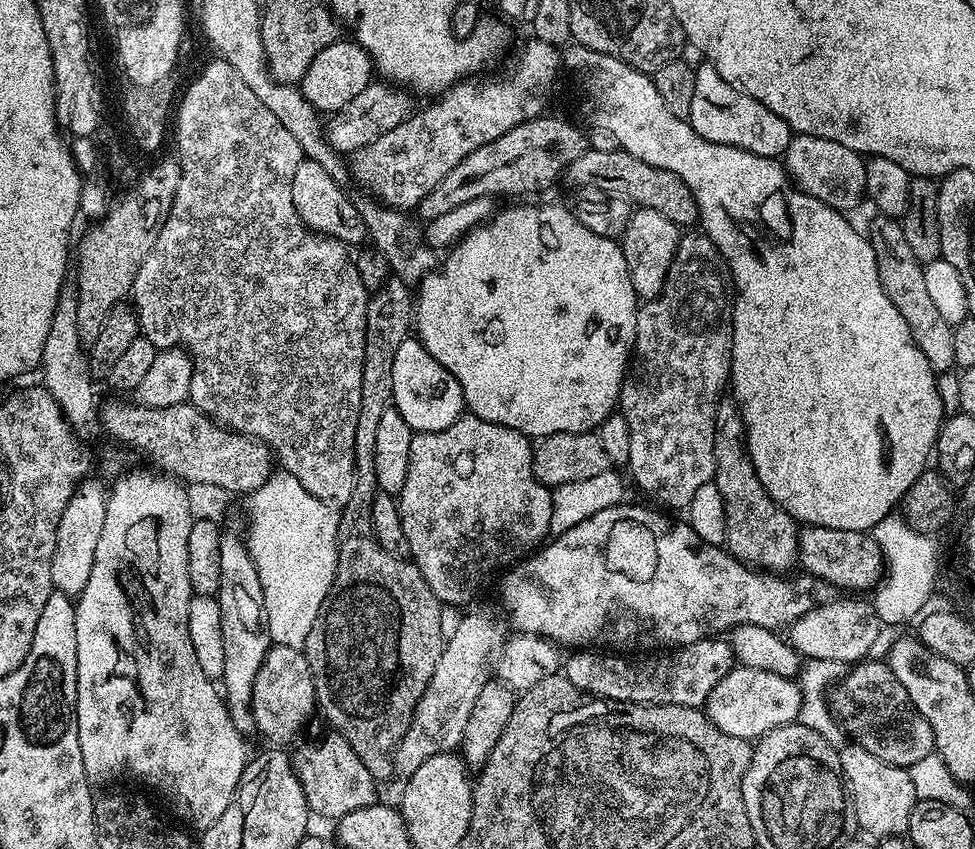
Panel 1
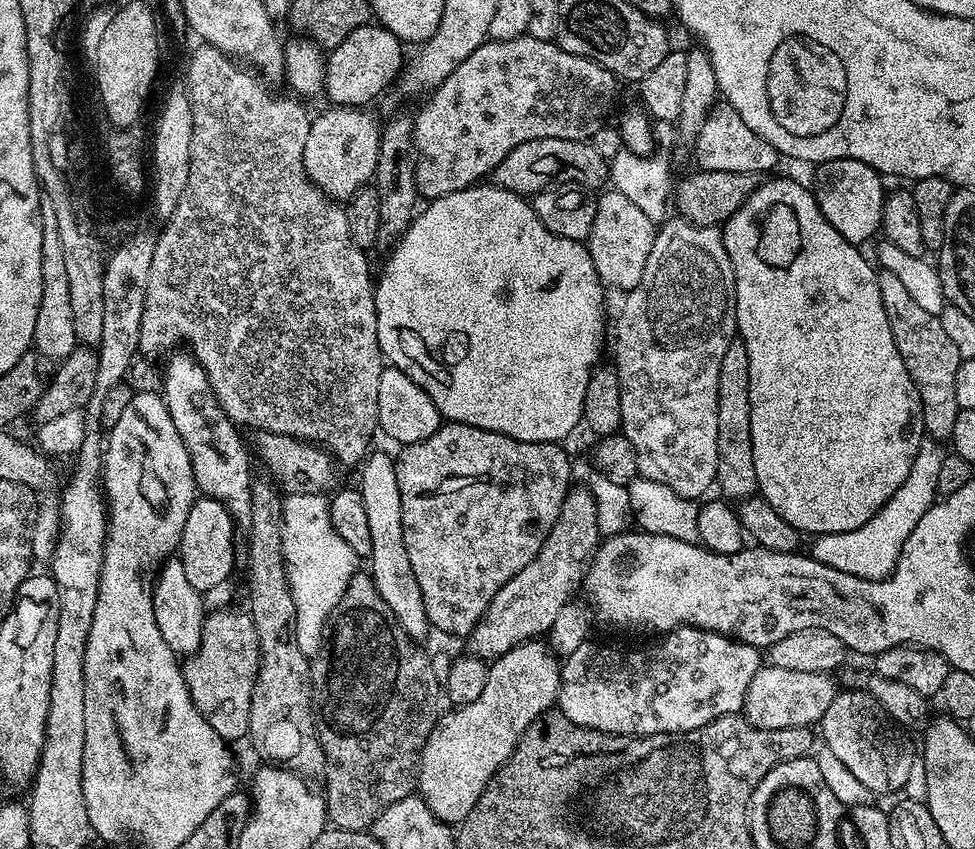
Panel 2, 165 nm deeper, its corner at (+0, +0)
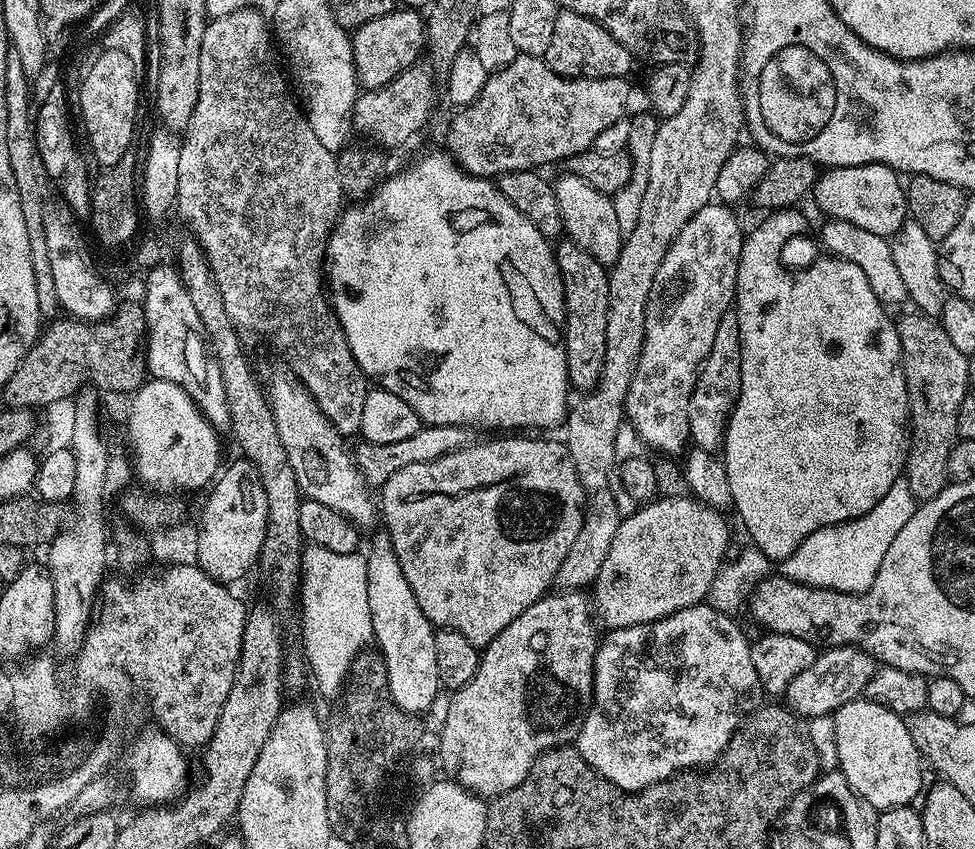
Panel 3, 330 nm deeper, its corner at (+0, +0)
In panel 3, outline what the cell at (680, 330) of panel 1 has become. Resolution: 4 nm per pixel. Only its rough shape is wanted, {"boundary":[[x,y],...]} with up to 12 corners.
{"boundary":[[702,206],[650,286],[624,415],[689,447],[696,376],[736,299],[745,233]]}

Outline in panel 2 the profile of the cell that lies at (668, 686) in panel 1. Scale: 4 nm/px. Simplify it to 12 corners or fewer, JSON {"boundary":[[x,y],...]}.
{"boundary":[[705,628],[563,657],[558,711],[615,736],[739,713],[761,649]]}

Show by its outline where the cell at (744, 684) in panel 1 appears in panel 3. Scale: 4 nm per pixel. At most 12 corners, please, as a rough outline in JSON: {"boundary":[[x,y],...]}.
{"boundary":[[855,644],[825,647],[790,682],[801,718],[857,699],[877,661]]}

